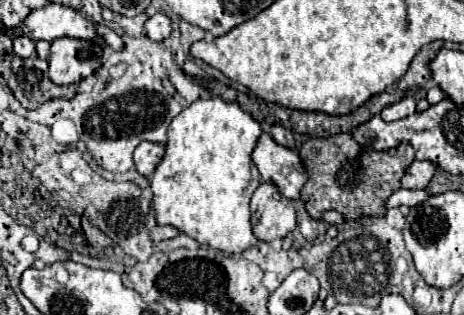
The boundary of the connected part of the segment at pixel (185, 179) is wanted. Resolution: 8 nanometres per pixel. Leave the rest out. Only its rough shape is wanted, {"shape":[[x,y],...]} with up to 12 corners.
{"shape":[[196,100],[150,188],[160,226],[250,248],[260,124]]}

